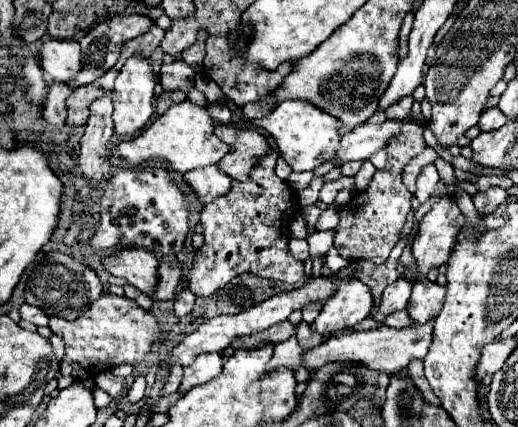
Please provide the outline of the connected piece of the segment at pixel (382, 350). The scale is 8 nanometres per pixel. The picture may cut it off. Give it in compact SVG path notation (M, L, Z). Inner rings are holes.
M434 319L426 321L426 323L412 323L410 327L404 329L392 329L392 327L378 327L372 331L356 331L352 335L342 335L342 337L330 337L326 339L322 345L318 345L312 351L302 351L296 337L292 335L290 339L276 343L274 347L274 357L268 363L268 369L276 369L276 367L292 367L298 369L300 365L304 365L306 369L318 369L324 363L332 363L332 361L344 361L344 359L352 359L352 361L360 361L366 363L368 367L376 367L378 371L384 371L388 375L400 373L402 369L408 367L408 363L412 359L424 359L430 345L432 345L432 329L434 329Z

